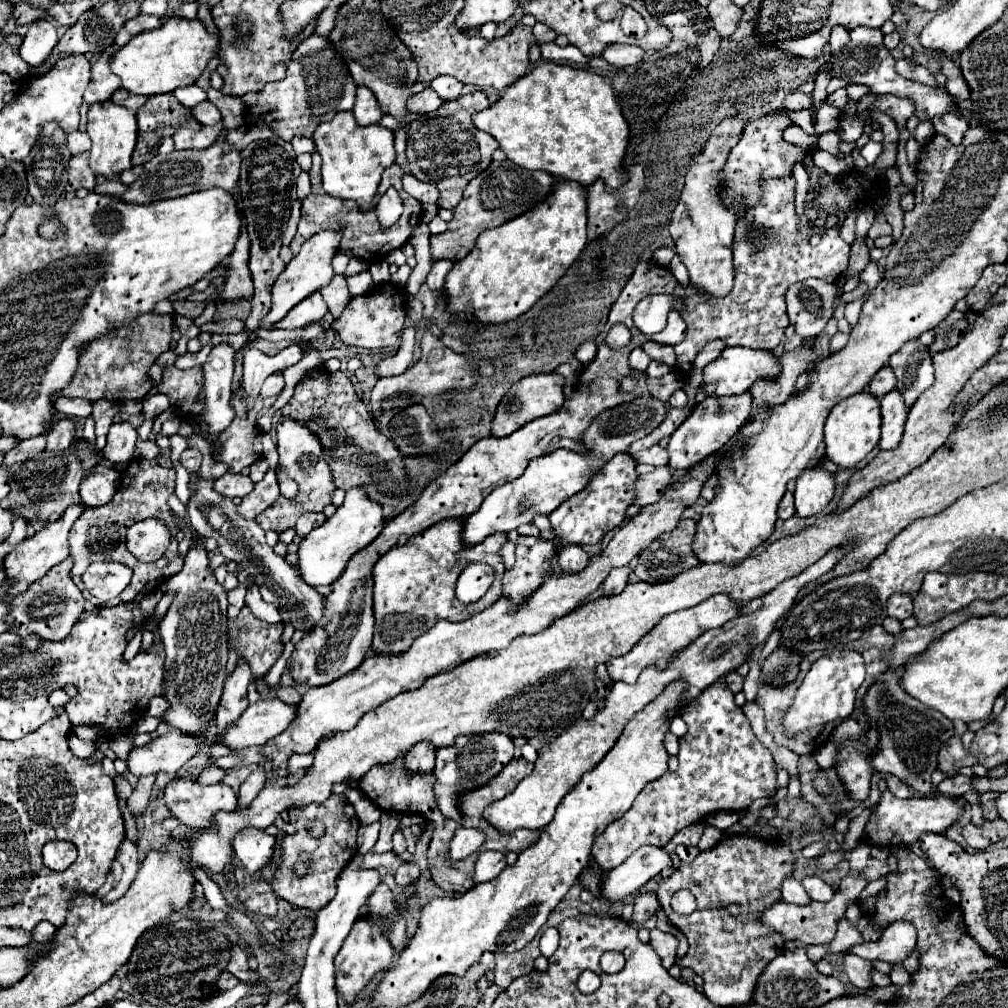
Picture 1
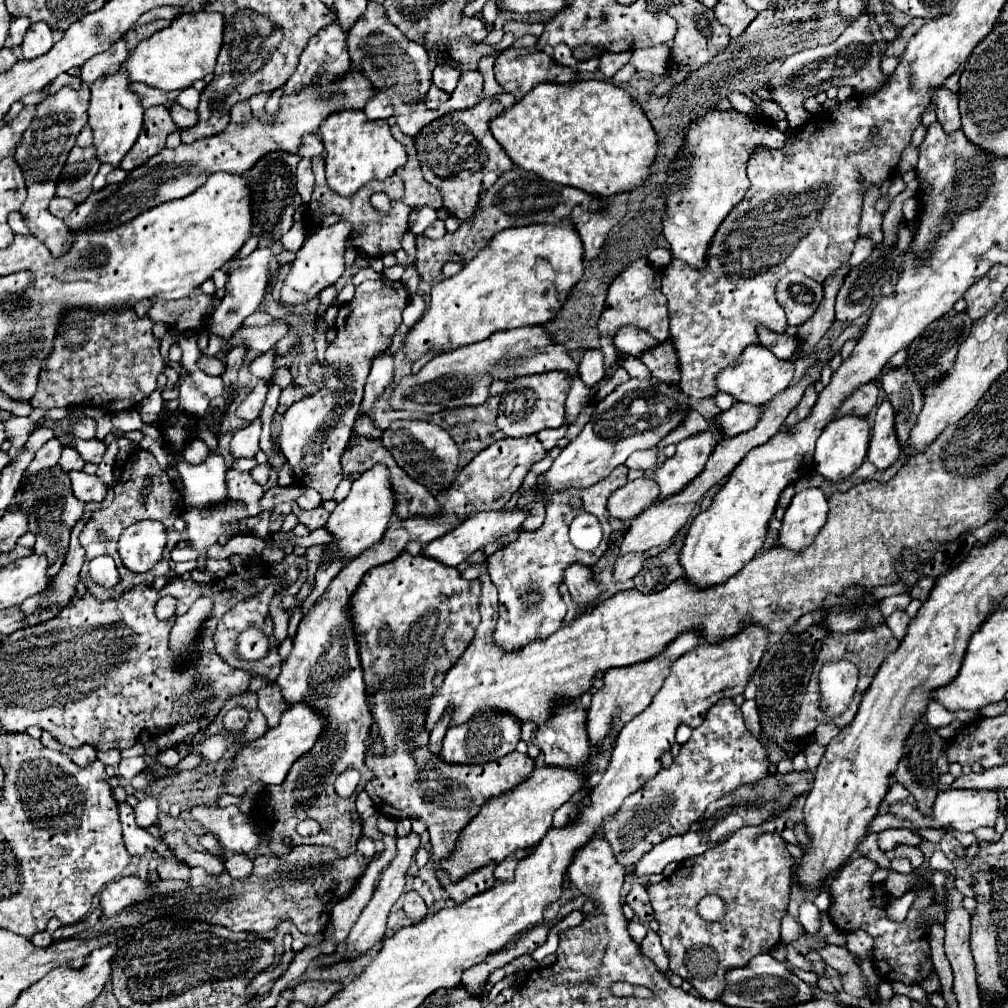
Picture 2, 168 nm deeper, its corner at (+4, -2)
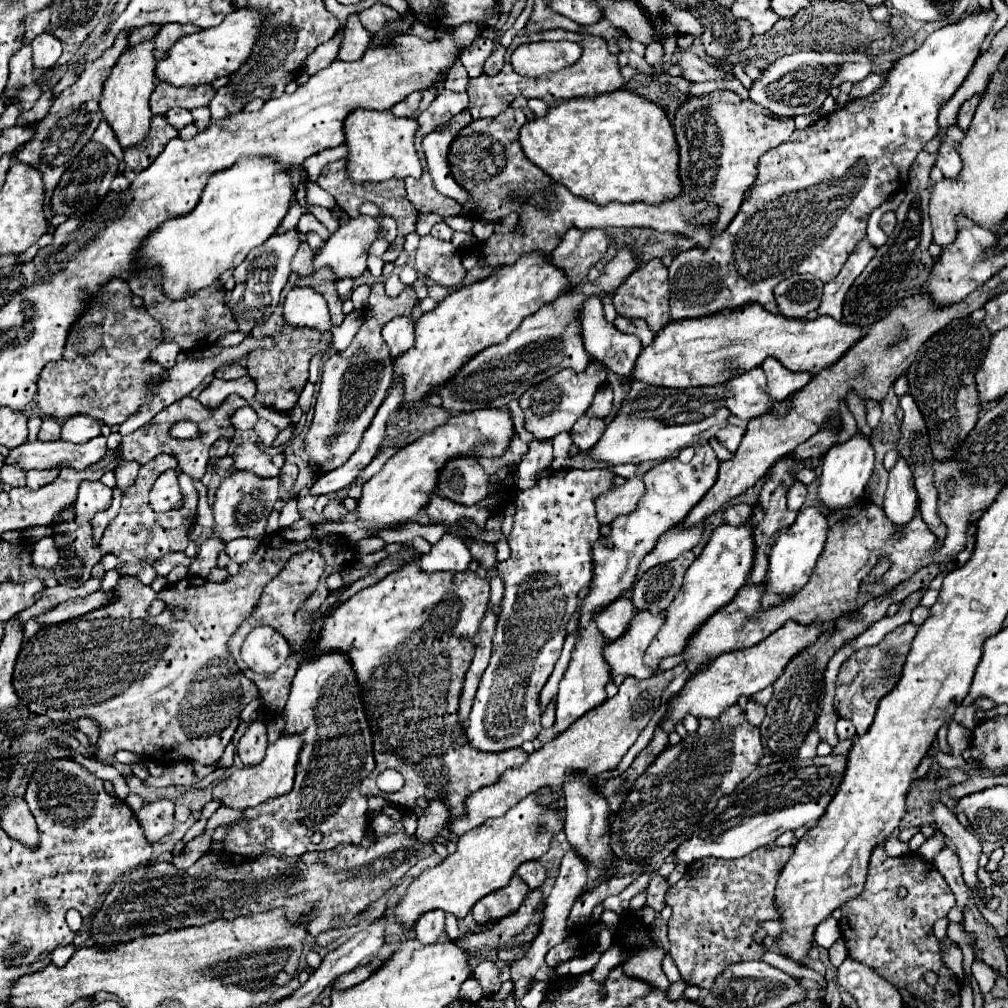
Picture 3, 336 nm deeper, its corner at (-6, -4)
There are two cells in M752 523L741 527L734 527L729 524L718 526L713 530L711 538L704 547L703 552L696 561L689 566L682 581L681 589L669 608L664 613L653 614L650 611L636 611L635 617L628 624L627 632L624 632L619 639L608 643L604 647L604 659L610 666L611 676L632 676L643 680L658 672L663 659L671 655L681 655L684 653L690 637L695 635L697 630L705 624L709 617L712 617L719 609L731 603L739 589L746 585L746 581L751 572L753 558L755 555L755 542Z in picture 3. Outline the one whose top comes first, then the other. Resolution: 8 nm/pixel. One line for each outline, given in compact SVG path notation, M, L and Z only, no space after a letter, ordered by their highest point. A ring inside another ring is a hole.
M752 523L741 527L729 524L718 526L696 561L689 566L681 589L664 612L664 623L649 644L644 655L647 668L658 672L663 659L684 653L690 637L719 609L731 603L739 589L746 585L755 555Z
M636 611L627 632L604 647L604 659L610 666L611 676L624 675L643 680L654 675L643 659L663 623L664 613Z

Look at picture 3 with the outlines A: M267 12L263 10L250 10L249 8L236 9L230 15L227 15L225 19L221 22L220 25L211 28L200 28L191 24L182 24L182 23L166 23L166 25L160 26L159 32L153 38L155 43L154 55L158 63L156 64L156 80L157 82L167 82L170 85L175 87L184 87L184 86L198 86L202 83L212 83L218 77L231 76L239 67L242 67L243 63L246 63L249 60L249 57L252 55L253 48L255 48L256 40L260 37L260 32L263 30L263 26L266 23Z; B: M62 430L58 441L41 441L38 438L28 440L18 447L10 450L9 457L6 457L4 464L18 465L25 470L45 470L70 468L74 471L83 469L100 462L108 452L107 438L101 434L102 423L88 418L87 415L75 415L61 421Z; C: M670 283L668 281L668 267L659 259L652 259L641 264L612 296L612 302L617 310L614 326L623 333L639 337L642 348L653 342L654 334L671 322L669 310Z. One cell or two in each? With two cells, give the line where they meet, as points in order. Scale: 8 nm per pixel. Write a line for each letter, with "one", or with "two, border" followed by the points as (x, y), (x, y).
A: two, border (202, 29), (185, 34), (163, 58), (158, 60)
B: two, border (101, 435), (94, 436), (82, 443), (75, 443), (60, 438)
C: two, border (617, 315), (622, 314), (631, 318), (642, 318), (648, 328), (654, 333)

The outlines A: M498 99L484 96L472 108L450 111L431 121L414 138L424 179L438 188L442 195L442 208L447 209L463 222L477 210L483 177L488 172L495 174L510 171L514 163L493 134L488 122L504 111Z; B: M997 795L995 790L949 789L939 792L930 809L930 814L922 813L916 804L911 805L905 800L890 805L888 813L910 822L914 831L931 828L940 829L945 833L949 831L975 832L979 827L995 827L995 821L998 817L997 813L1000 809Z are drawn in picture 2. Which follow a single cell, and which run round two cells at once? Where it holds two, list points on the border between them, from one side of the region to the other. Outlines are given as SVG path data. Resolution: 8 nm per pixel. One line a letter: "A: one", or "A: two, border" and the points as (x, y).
A: one
B: one

